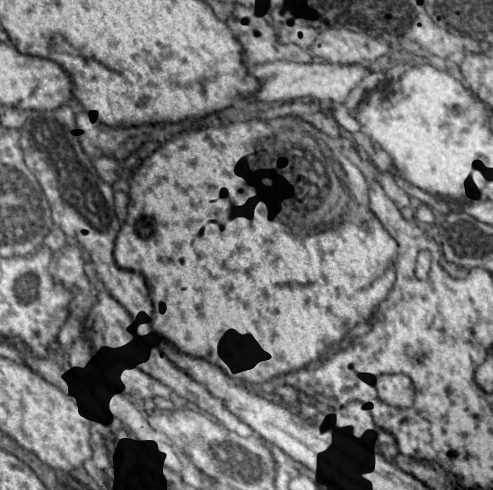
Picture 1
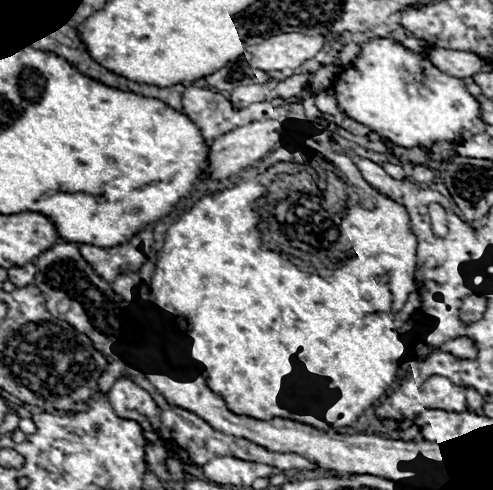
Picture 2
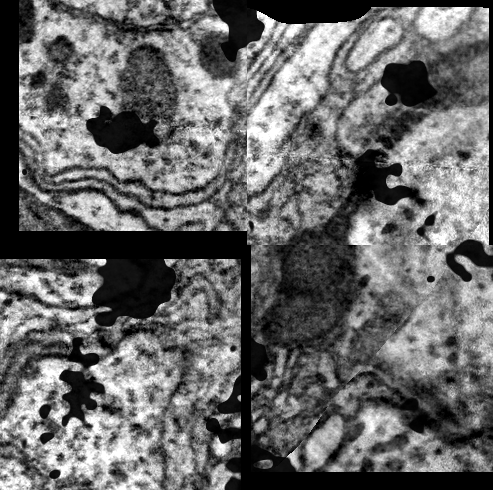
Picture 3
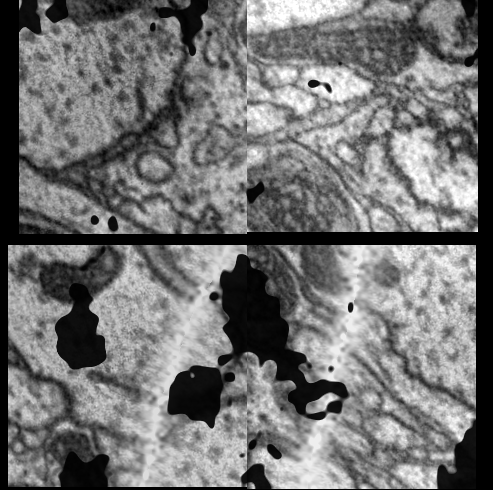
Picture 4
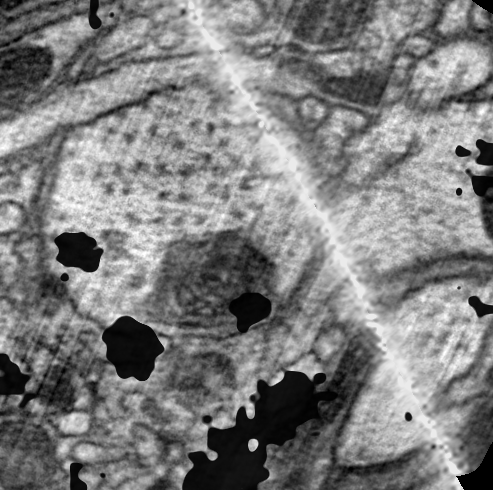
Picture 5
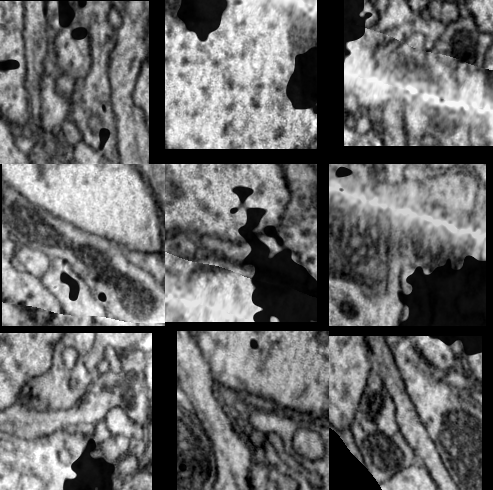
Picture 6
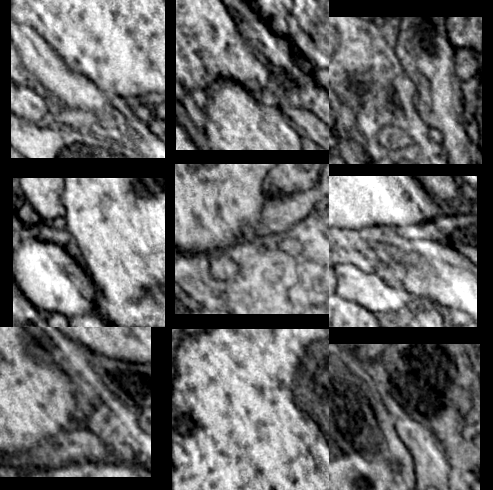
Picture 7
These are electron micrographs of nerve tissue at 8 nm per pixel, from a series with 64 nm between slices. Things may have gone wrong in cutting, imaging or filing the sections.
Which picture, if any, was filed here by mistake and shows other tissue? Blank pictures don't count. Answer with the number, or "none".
3

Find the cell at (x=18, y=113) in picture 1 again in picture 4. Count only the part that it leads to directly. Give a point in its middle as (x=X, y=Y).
(x=33, y=440)

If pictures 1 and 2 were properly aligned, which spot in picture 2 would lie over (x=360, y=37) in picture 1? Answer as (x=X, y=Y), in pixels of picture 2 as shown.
(x=295, y=33)

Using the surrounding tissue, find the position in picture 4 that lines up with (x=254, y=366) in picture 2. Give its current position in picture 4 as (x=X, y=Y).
(x=443, y=341)

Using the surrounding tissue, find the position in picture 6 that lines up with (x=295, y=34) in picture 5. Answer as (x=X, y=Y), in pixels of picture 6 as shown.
(x=459, y=129)

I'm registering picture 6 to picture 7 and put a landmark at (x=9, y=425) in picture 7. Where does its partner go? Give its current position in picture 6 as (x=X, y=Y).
(x=208, y=200)

